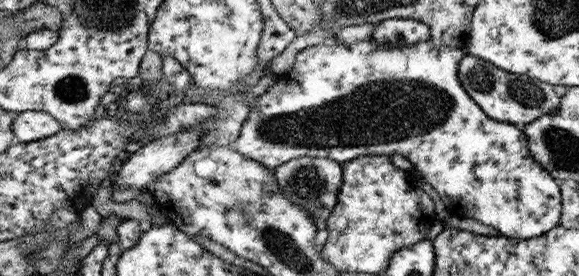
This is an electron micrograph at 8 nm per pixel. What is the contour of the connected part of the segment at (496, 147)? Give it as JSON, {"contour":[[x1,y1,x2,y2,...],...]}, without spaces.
{"contour":[[371,38,358,40,353,44,337,44,326,46,317,44,301,50,295,57,293,67,288,72,280,75,280,82,276,82,265,94,257,101,255,106,250,108,249,116,243,123,239,136,233,143,234,149,241,155,271,170,277,169,281,165,301,156,310,158,332,159,339,164,351,162,357,158,367,155,387,155,393,154,405,156,415,169,422,174,422,179,429,183,445,203,449,216,459,218,471,218,481,224,491,226,499,235,509,238,530,239,541,237,551,230,560,226,563,219,563,193,560,191,559,181,554,179,548,170,541,164,537,164,531,158,528,147,528,137,521,127,509,122,499,122,480,107,474,99,468,95,465,87,461,86,459,68,462,58,467,54,464,48,451,48,450,46,435,45,430,40,410,44,409,46,392,46,391,44,377,44]]}

